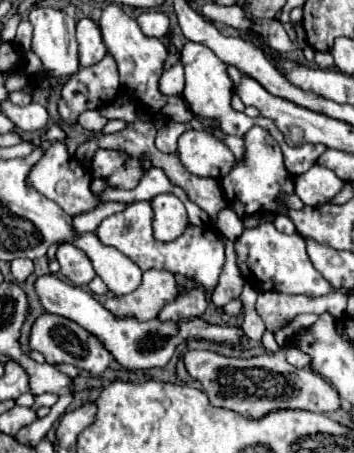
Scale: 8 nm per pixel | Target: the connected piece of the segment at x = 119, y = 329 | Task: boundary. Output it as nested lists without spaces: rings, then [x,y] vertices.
[[[43,276],[35,282],[35,290],[41,298],[41,304],[47,312],[69,318],[83,326],[87,332],[91,332],[103,348],[107,348],[113,358],[129,370],[149,370],[149,368],[163,368],[173,358],[179,344],[185,344],[187,340],[203,340],[209,344],[225,344],[233,350],[245,350],[241,340],[247,338],[241,324],[211,324],[203,320],[201,316],[189,316],[185,320],[161,320],[159,316],[151,320],[139,320],[135,316],[115,316],[111,314],[99,300],[91,296],[91,292],[85,292],[83,288],[77,288],[73,284],[61,282],[57,276]]]

